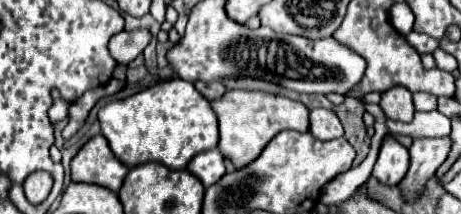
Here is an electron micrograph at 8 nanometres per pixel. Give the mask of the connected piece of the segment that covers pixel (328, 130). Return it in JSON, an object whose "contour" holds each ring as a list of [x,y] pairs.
{"contour":[[[319,107],[319,109],[311,111],[309,131],[313,133],[313,137],[317,137],[321,141],[337,139],[337,137],[341,137],[341,121],[333,111]]]}

